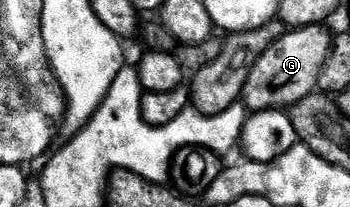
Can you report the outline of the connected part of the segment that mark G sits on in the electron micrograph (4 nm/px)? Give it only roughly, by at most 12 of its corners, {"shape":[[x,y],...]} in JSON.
{"shape":[[326,25],[288,29],[242,88],[251,112],[316,93],[331,51]]}

